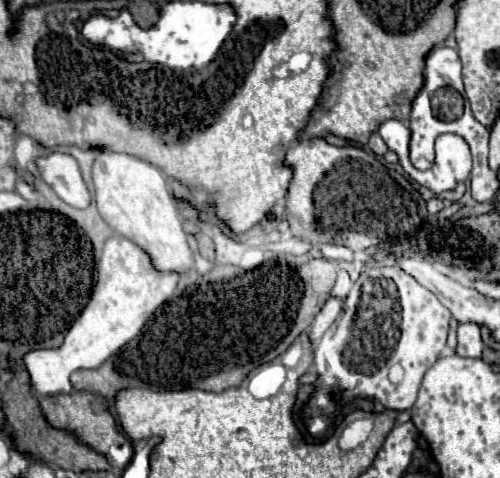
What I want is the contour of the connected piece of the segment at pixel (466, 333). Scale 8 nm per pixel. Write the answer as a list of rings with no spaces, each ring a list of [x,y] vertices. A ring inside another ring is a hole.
[[[466,322],[458,324],[458,346],[456,352],[466,358],[480,358],[482,354],[482,338],[480,338],[480,326]]]

